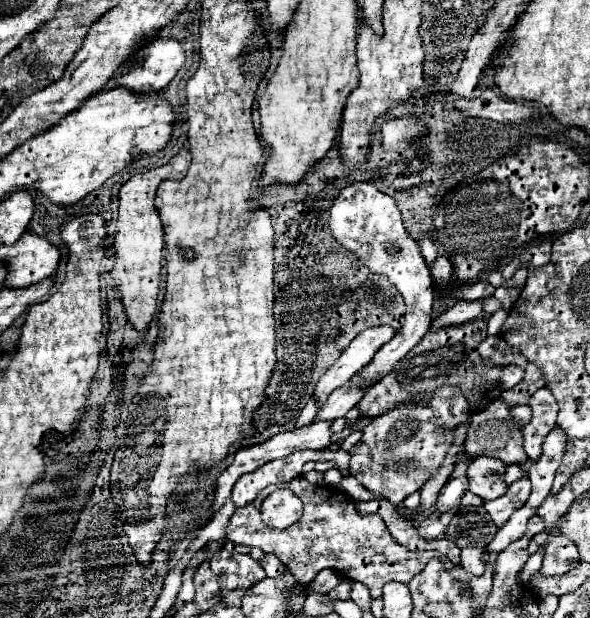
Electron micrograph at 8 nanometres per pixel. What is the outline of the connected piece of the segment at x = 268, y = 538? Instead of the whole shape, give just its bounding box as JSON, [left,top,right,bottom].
[224,477,444,599]

